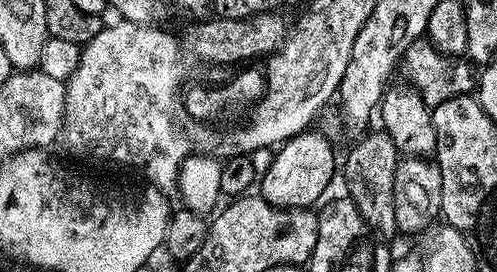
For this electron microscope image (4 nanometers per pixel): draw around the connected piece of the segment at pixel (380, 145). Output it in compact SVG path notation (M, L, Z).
M383 129L369 130L352 148L348 156L342 159L342 179L348 182L347 198L354 201L358 213L372 226L377 236L397 234L394 217L394 173L401 161L401 154L396 150L394 141Z

